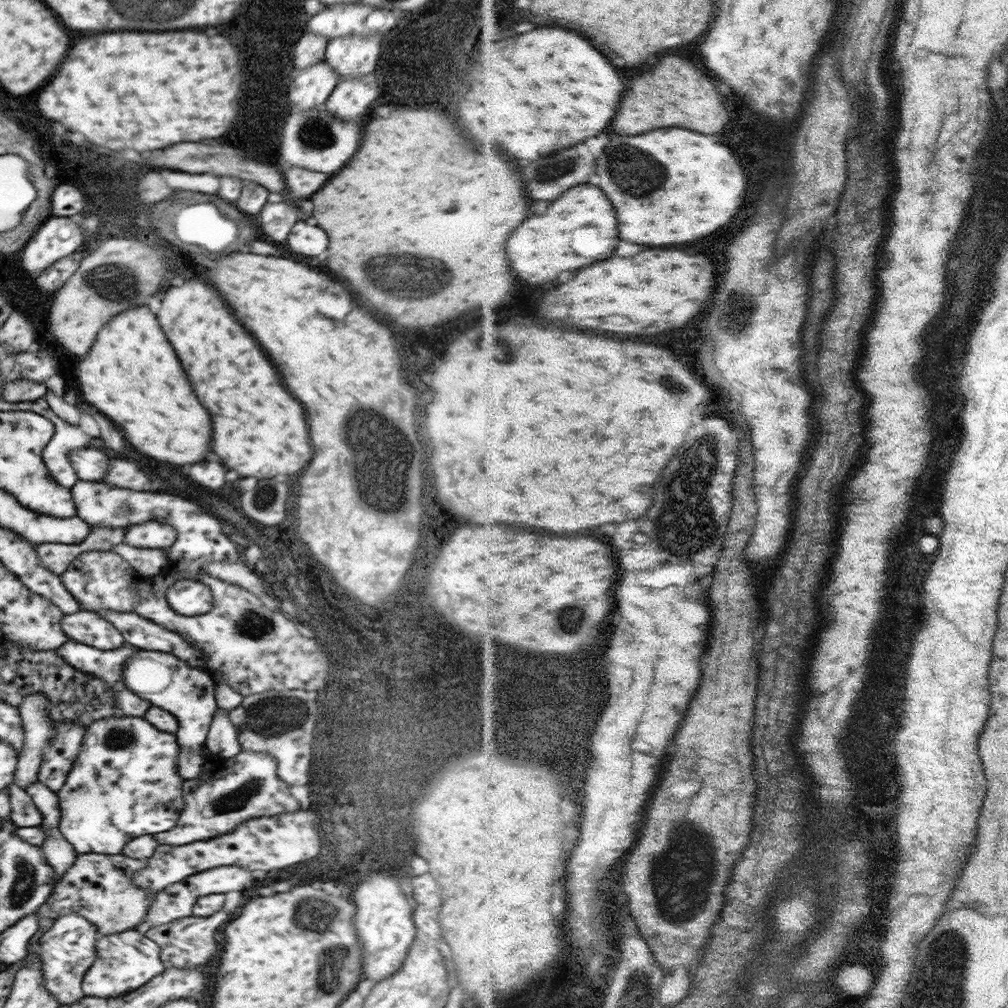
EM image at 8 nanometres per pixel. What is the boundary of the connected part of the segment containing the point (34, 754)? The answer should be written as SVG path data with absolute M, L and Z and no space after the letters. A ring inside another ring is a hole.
M42 693L24 698L17 706L24 727L24 748L21 749L21 753L18 755L13 783L23 789L37 780L38 771L45 755L43 752L48 749L50 741L57 733L53 725L54 721L48 716L48 708L50 709L50 702L47 696Z

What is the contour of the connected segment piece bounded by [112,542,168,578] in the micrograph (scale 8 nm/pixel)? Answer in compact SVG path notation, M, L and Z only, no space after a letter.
M122 542L112 550L129 562L143 578L163 572L168 562L166 550L160 548L136 548Z

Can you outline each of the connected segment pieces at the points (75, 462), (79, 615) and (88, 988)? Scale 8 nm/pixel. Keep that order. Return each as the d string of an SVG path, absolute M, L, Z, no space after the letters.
M89 446L70 451L69 461L80 480L92 480L92 482L106 476L109 467L106 454Z
M80 610L74 614L64 615L61 620L64 634L70 641L87 646L94 646L100 651L115 650L124 644L118 629L96 616L94 612Z
M141 929L98 936L95 942L96 960L84 973L81 982L83 993L86 997L114 998L144 986L150 978L164 972L164 965L160 962L160 949Z

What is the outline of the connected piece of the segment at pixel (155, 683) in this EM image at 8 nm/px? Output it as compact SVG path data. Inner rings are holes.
M138 650L134 656L131 655L123 668L123 682L130 692L136 692L140 698L178 718L180 728L176 738L179 747L197 750L205 745L211 722L219 709L214 695L216 683L211 674L208 676L201 668L188 665L184 660L172 656L172 653L146 650Z

